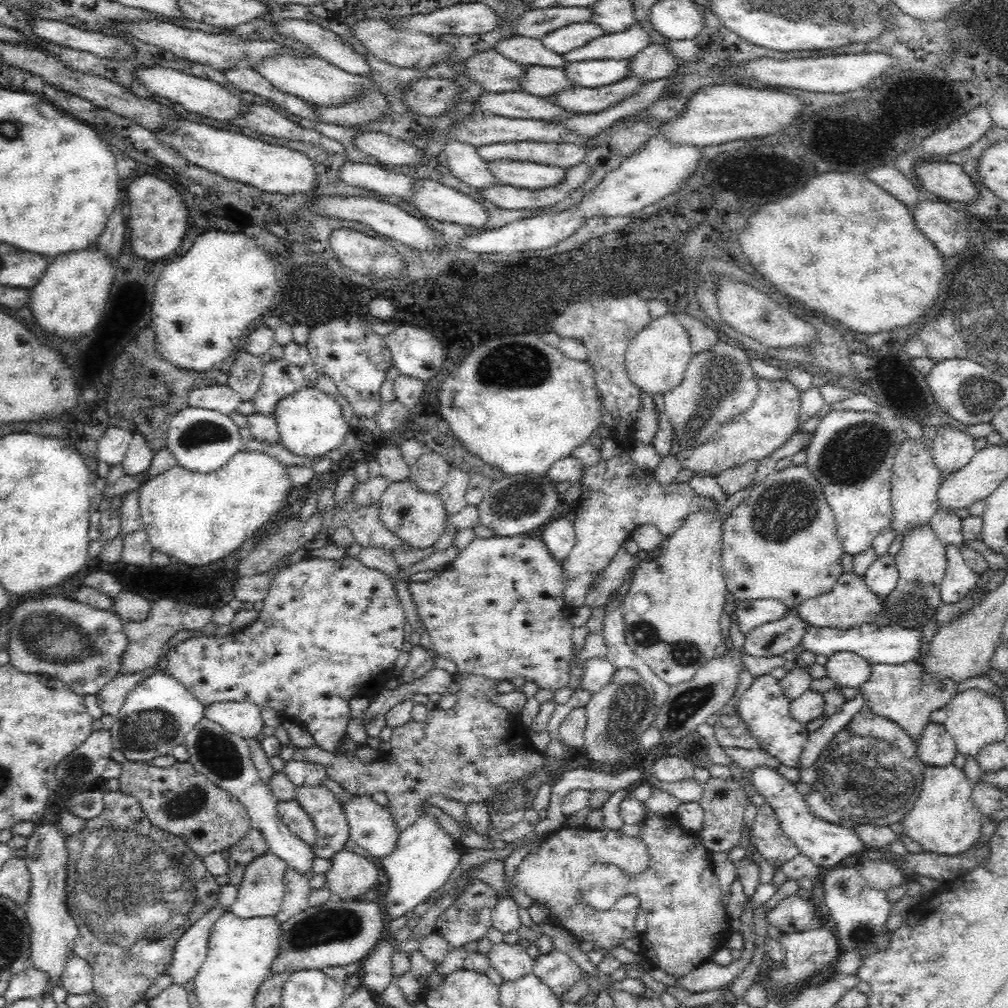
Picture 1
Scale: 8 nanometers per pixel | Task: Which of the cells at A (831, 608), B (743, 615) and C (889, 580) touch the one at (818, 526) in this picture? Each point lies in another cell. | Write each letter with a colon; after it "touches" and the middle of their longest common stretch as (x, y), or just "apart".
A: touches (819, 595)
B: touches (765, 599)
C: apart

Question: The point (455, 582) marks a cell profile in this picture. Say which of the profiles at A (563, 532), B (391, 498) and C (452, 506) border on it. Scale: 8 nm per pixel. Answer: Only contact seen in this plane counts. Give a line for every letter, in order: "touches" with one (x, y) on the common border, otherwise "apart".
A: touches (550, 552)
B: apart
C: apart

